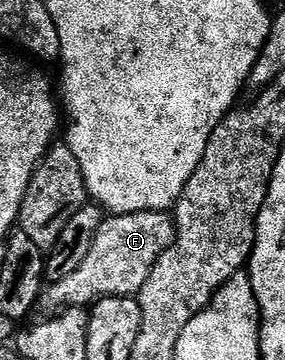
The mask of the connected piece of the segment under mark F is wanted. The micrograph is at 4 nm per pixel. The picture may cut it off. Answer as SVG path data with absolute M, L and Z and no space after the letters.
M159 209L106 216L99 235L95 235L91 255L87 255L80 267L67 275L67 279L52 282L42 292L40 304L46 305L49 311L60 311L70 307L89 307L105 297L140 294L157 260L176 238L174 218Z

